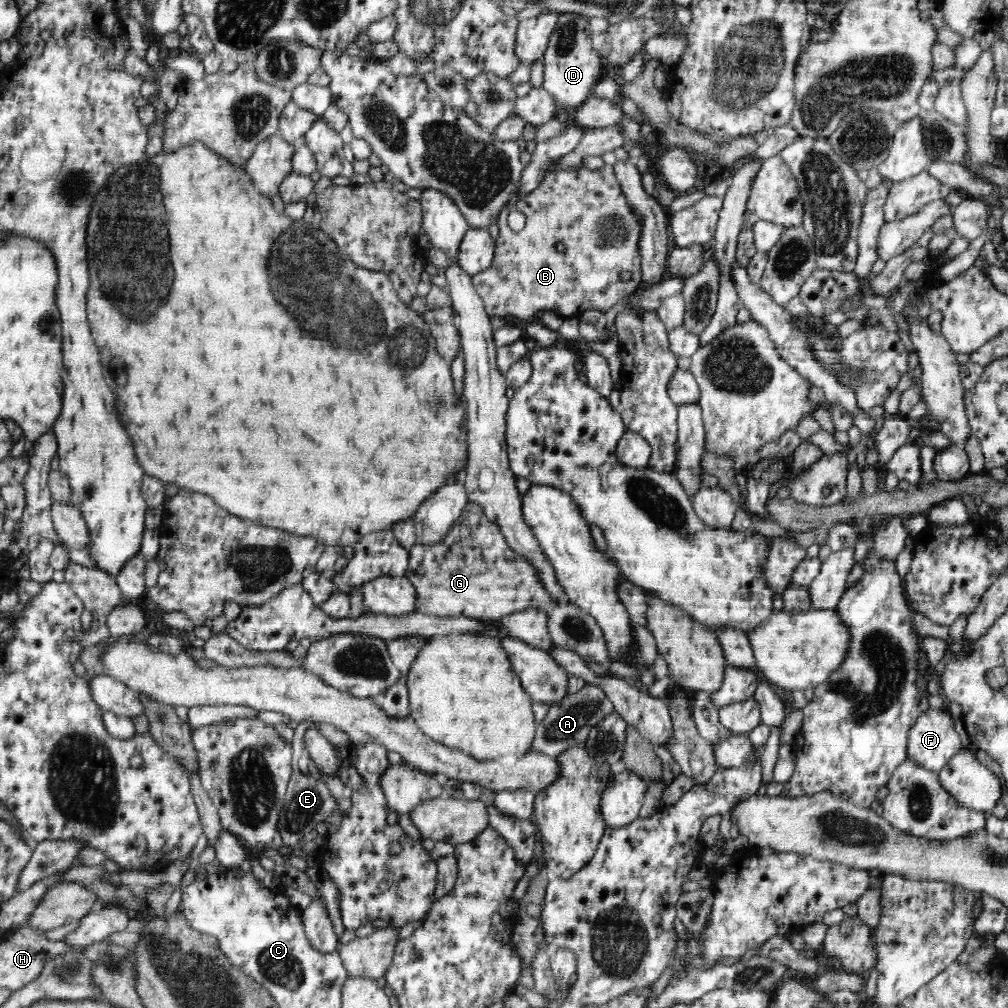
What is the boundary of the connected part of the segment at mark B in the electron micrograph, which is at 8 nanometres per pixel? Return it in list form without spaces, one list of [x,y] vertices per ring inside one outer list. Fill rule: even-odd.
[[[606,152],[602,156],[604,168],[597,170],[588,170],[583,165],[572,169],[554,169],[534,192],[514,205],[506,206],[499,214],[499,235],[495,240],[492,265],[471,277],[490,316],[513,316],[534,322],[537,312],[542,311],[554,312],[565,318],[580,316],[586,310],[599,310],[604,314],[635,292],[641,280],[641,220],[628,207],[628,199],[612,168],[617,162],[612,153]],[[514,211],[526,215],[525,225],[518,232],[507,223],[508,214]]]

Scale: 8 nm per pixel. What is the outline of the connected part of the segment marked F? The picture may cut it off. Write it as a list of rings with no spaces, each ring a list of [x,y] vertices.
[[[929,708],[911,726],[907,740],[907,759],[926,770],[936,773],[962,751],[960,735],[954,729],[952,715],[947,710]]]

